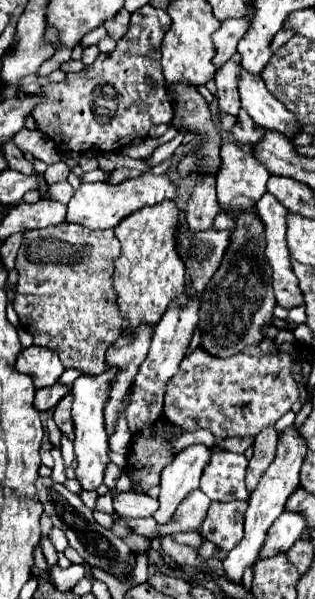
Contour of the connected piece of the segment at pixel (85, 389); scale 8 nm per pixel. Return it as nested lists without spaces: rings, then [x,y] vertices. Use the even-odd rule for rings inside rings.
[[[110,367],[108,371],[100,375],[80,375],[74,385],[72,385],[72,395],[74,395],[74,405],[72,405],[72,419],[74,419],[74,451],[78,459],[76,467],[76,479],[80,481],[82,489],[96,489],[104,481],[104,471],[106,465],[110,463],[110,445],[108,445],[108,433],[106,433],[106,423],[104,423],[104,407],[110,399],[110,387],[112,379],[116,377],[120,369]]]

